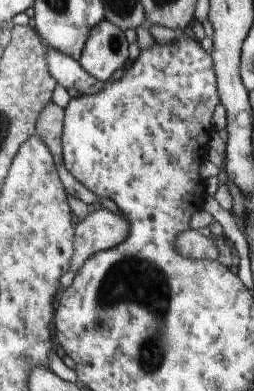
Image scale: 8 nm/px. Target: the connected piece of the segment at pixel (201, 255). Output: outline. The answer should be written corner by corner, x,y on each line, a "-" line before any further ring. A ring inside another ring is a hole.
184,230
176,238
176,250
190,260
217,260
218,246
212,237
200,234
198,230

